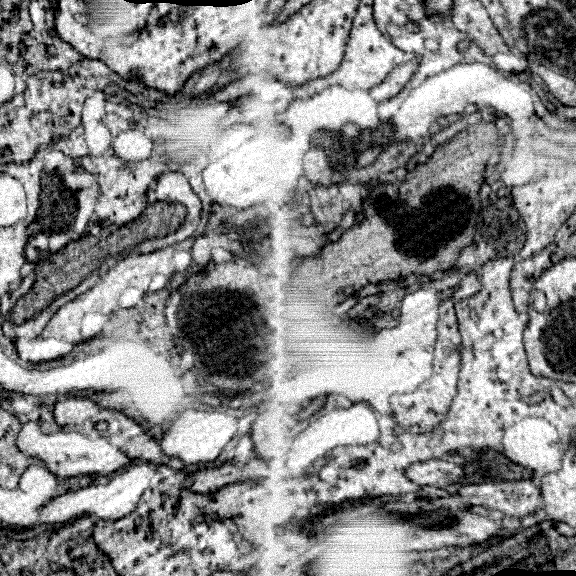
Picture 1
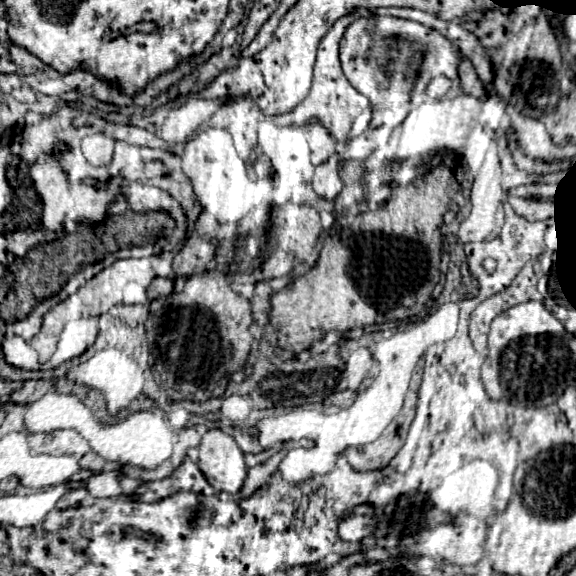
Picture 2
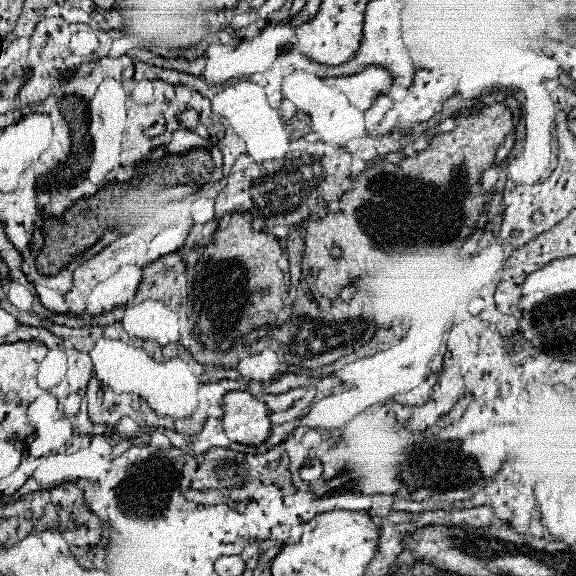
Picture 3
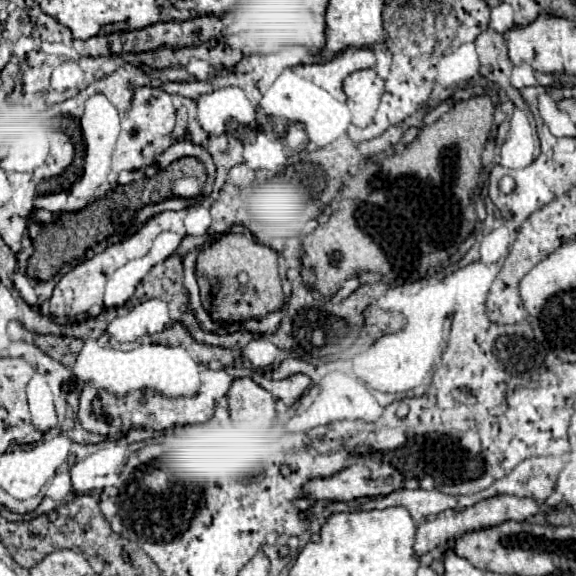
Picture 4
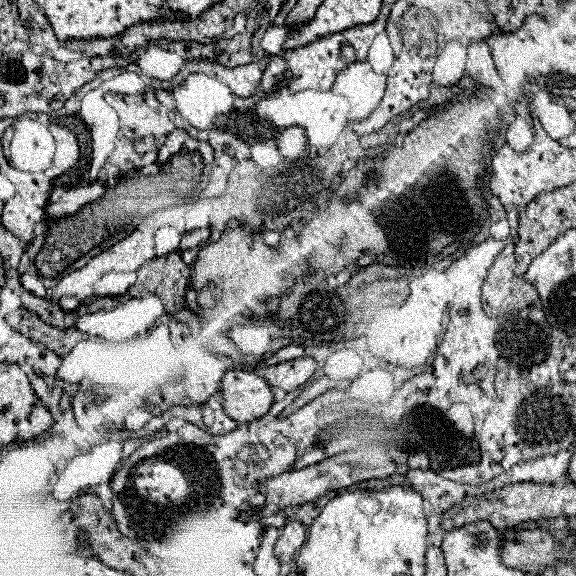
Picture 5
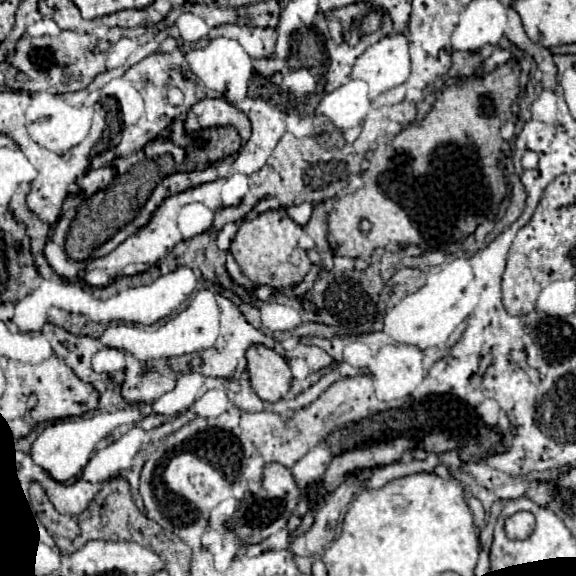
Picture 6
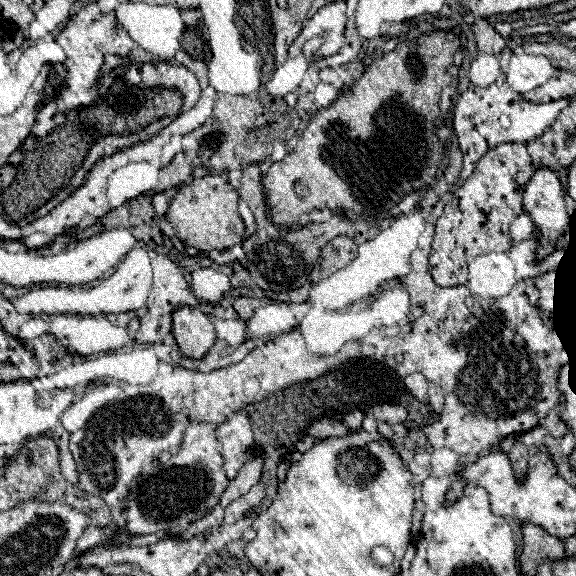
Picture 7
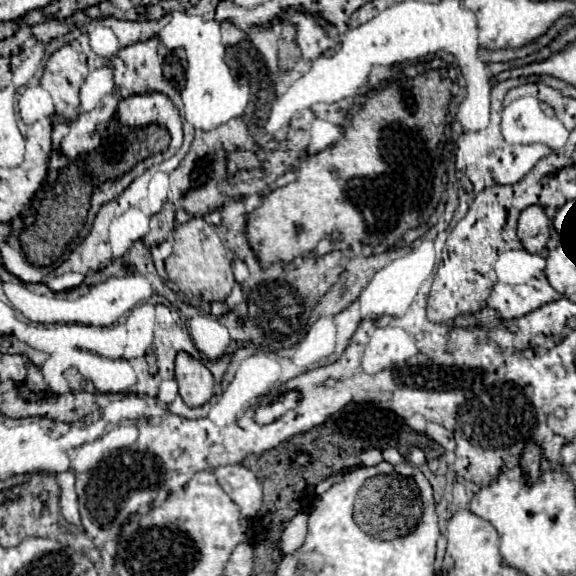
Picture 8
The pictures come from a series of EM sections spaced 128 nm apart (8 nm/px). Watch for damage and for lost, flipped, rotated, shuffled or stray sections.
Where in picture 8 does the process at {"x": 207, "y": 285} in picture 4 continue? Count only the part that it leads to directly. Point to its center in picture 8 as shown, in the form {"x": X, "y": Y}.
{"x": 200, "y": 265}

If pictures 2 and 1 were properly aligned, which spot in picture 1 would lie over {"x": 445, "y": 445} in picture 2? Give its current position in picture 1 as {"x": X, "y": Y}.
{"x": 492, "y": 402}

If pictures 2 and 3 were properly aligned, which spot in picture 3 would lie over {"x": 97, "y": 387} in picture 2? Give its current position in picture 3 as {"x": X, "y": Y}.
{"x": 134, "y": 347}

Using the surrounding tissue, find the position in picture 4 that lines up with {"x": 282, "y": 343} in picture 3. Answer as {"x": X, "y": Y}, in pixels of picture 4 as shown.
{"x": 288, "y": 341}

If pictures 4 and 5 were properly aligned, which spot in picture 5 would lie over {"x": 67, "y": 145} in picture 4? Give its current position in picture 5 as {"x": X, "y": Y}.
{"x": 70, "y": 153}

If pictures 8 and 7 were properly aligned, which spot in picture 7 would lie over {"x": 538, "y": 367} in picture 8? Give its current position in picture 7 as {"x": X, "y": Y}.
{"x": 537, "y": 330}

